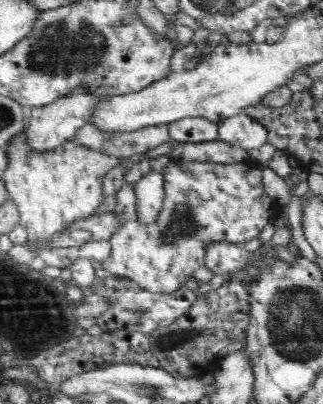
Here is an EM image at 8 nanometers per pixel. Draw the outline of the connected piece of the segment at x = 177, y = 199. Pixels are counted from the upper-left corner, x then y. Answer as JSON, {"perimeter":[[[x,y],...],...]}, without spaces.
{"perimeter":[[[170,160],[161,171],[164,174],[164,199],[156,221],[139,220],[138,205],[134,183],[124,184],[116,193],[121,228],[109,240],[111,254],[103,261],[103,269],[112,277],[123,276],[134,281],[139,287],[151,293],[170,294],[186,285],[187,279],[197,266],[205,265],[208,245],[214,242],[243,244],[258,238],[260,232],[277,217],[275,199],[268,197],[263,187],[262,167],[254,160],[237,164],[212,163],[211,161]]]}

